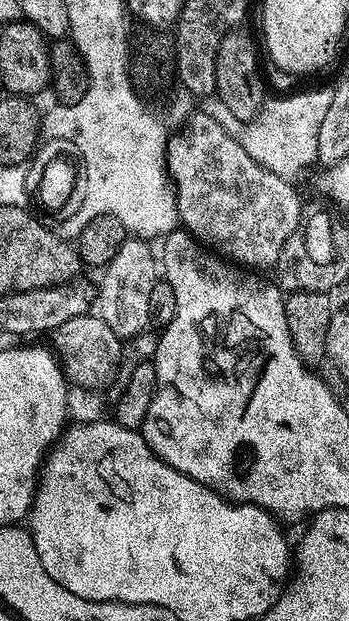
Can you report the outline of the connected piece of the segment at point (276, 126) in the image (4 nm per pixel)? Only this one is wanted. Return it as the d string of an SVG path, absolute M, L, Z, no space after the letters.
M327 87L310 89L307 93L290 93L287 97L271 96L253 119L244 122L238 121L236 115L228 111L225 103L214 95L205 102L204 112L216 119L216 123L220 123L224 131L231 133L240 147L244 147L244 151L248 151L248 155L256 159L256 163L272 171L272 175L280 175L280 179L293 182L294 177L301 175L305 165L318 161L320 123L324 123L324 115L332 103L333 94L333 88Z

